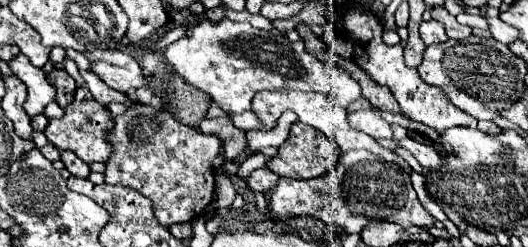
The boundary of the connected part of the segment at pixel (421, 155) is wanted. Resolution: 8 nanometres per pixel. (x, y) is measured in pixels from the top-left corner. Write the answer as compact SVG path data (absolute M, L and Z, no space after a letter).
M405 138L405 140L395 140L395 144L401 146L401 148L405 148L405 150L409 150L423 168L439 168L439 164L443 162L443 158L435 152L433 146L423 144L419 140Z

